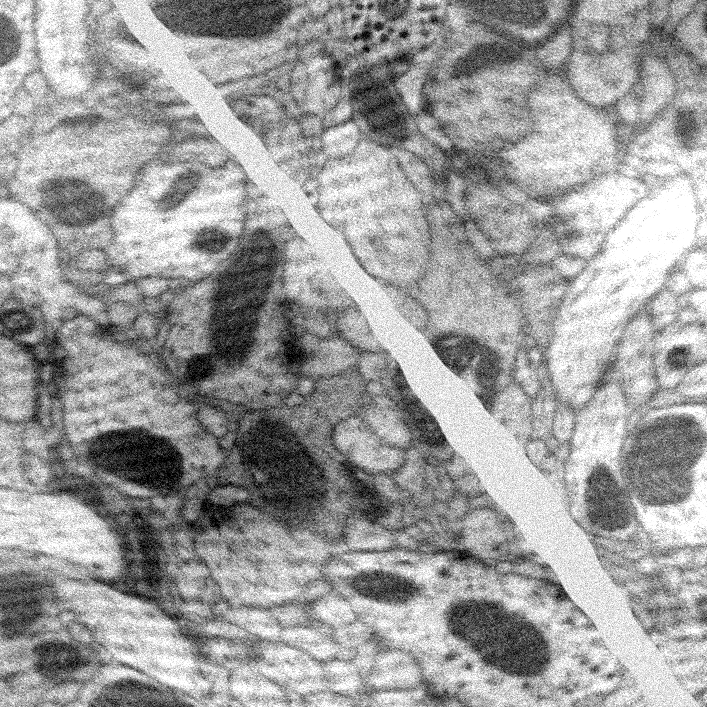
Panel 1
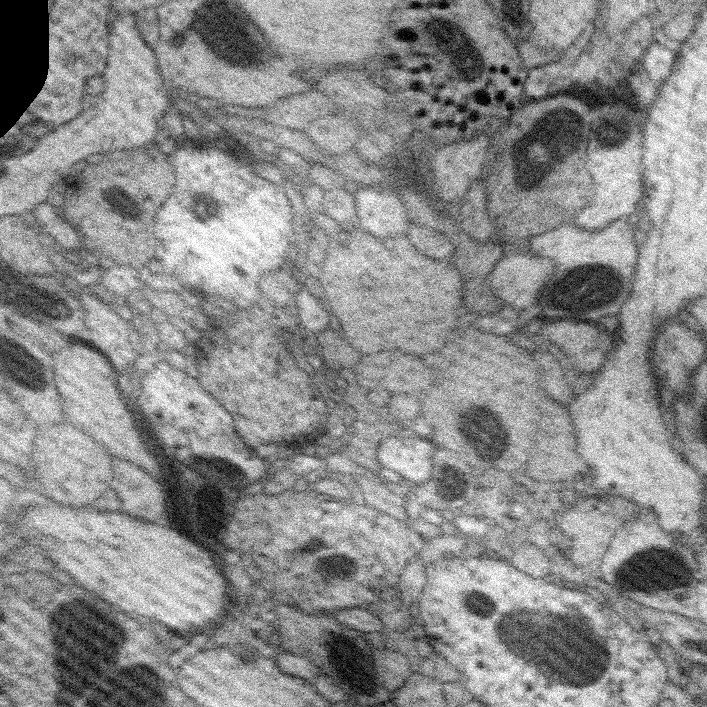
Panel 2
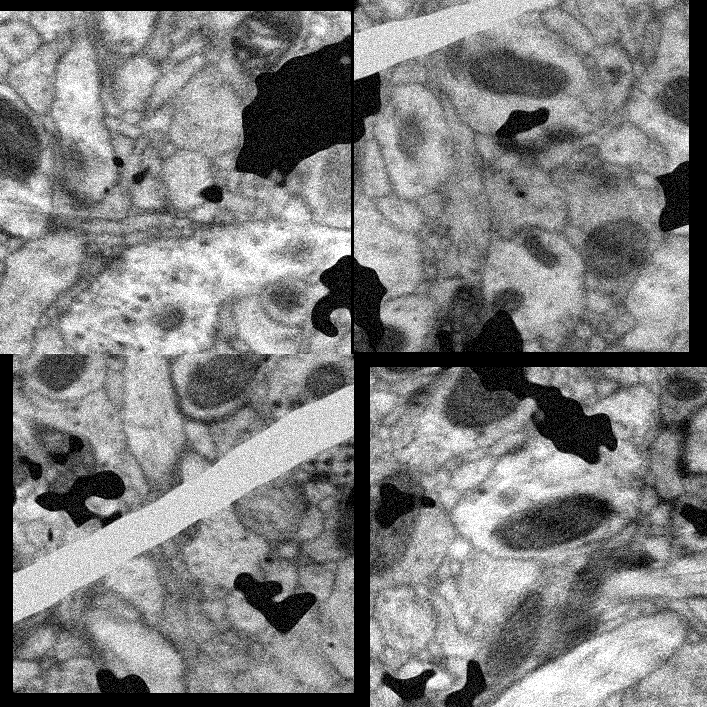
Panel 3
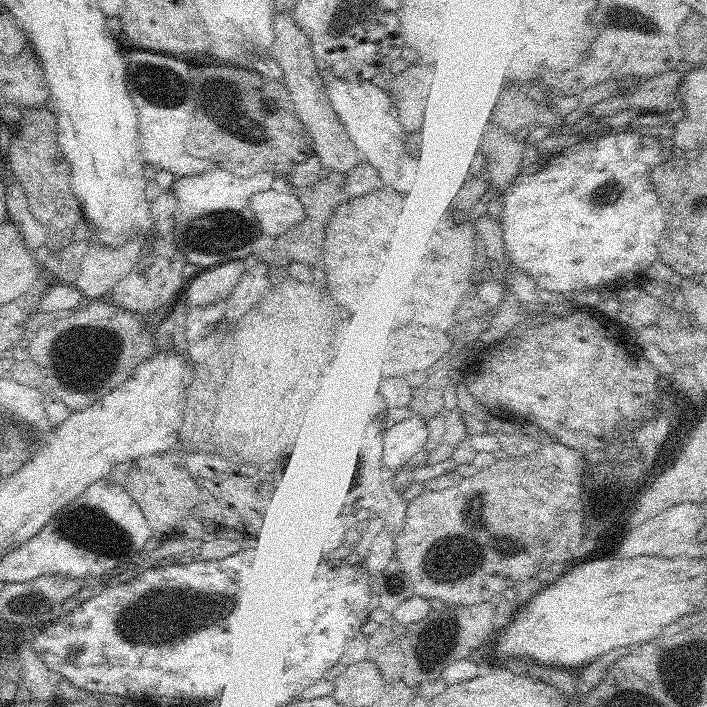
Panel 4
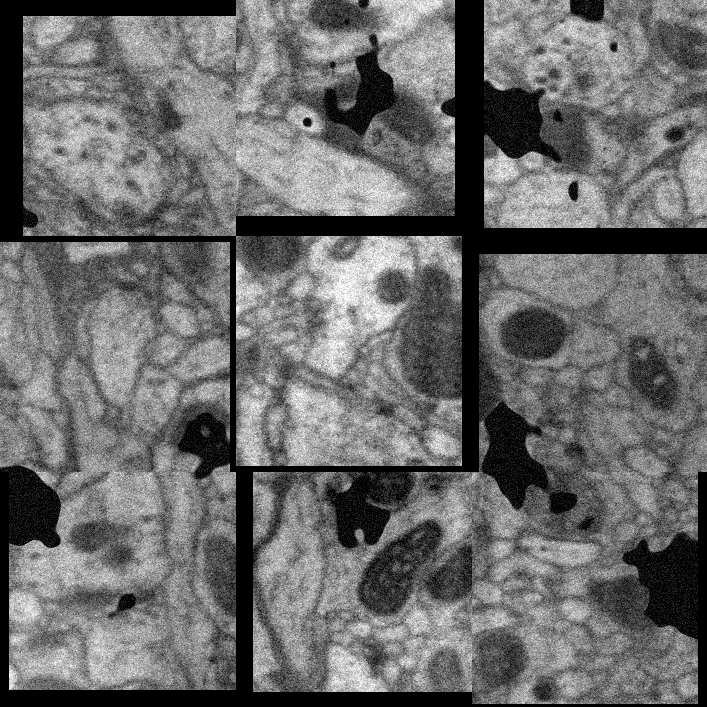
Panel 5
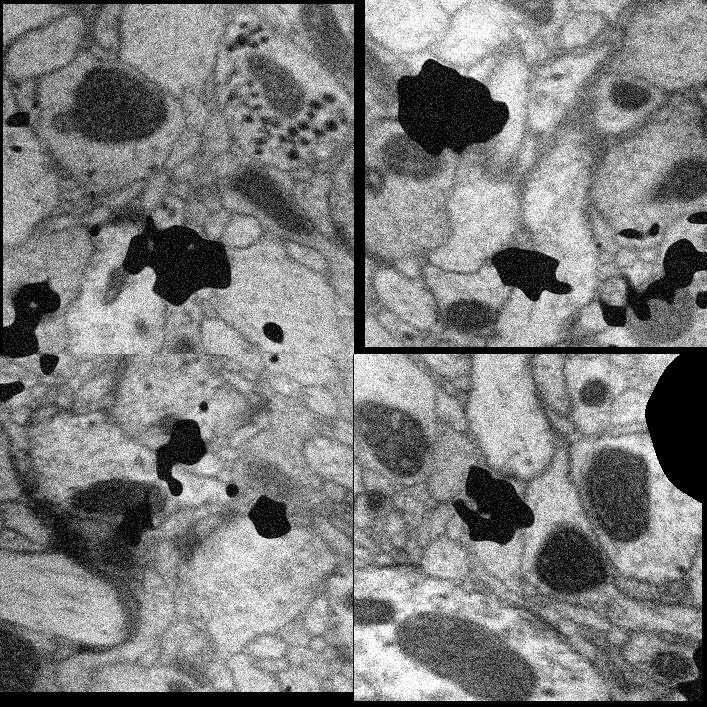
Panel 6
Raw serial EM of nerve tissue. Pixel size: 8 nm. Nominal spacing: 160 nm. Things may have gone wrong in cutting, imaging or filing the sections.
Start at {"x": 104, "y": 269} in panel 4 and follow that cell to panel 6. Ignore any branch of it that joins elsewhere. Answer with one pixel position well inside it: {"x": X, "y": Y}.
{"x": 597, "y": 317}

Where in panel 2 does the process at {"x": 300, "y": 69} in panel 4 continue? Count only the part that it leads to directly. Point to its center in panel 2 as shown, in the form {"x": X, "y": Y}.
{"x": 457, "y": 169}

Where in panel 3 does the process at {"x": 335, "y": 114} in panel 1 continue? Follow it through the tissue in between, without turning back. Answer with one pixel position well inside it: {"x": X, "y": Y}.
{"x": 377, "y": 180}

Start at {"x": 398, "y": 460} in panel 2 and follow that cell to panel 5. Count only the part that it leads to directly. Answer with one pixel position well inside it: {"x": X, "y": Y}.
{"x": 641, "y": 459}

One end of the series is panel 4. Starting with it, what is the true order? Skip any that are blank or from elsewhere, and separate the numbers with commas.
4, 2, 6, 1, 3, 5

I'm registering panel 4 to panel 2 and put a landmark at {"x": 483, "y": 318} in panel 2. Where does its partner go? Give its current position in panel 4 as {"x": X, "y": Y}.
{"x": 295, "y": 252}

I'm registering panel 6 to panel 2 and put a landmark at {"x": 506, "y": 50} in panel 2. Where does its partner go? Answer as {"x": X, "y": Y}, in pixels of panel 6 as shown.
{"x": 320, "y": 76}

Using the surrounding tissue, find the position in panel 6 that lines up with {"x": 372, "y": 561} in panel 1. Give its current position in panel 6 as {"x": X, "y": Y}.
{"x": 348, "y": 570}

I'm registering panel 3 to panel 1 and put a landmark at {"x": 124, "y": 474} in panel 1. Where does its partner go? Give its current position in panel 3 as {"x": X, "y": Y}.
{"x": 558, "y": 532}

